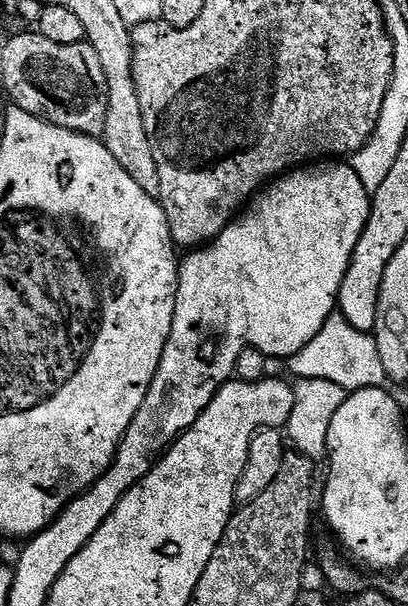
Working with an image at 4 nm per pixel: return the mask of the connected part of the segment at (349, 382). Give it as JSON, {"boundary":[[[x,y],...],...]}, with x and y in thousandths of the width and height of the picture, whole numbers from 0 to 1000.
{"boundary":[[[836,517],[809,520],[804,530],[794,530],[794,543],[784,543],[784,550],[775,550],[775,556],[765,556],[765,563],[735,576],[735,583],[711,587],[706,612],[730,625],[814,629],[853,649],[904,639],[936,639],[949,630],[941,596],[931,596],[914,551],[863,543],[863,536],[853,536]]]}

